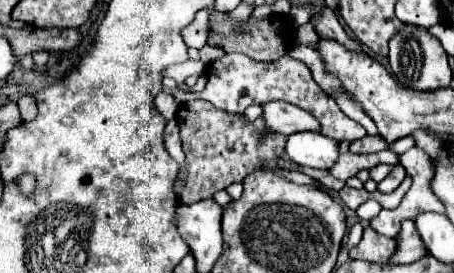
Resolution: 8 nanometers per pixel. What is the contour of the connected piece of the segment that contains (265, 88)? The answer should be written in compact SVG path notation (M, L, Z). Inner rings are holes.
M225 54L223 58L209 64L207 70L207 86L197 92L201 100L211 102L215 108L231 112L231 114L243 114L251 104L265 104L271 100L283 100L289 104L295 104L307 112L311 112L321 122L321 134L333 138L333 140L359 140L367 132L361 124L353 122L349 116L345 116L337 102L333 102L323 90L313 82L313 76L309 74L309 68L301 62L285 54L283 58L275 62L255 62L245 54Z

